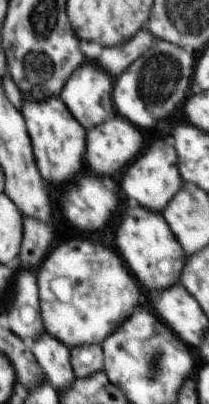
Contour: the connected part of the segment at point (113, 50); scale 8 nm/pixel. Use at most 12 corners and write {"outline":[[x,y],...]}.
{"outline":[[138,31],[95,60],[113,79],[154,45],[150,31]]}

